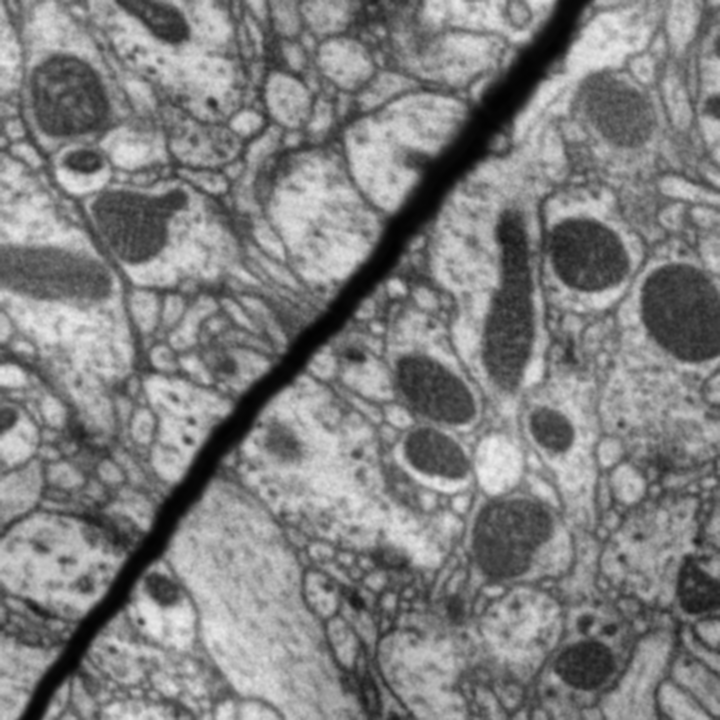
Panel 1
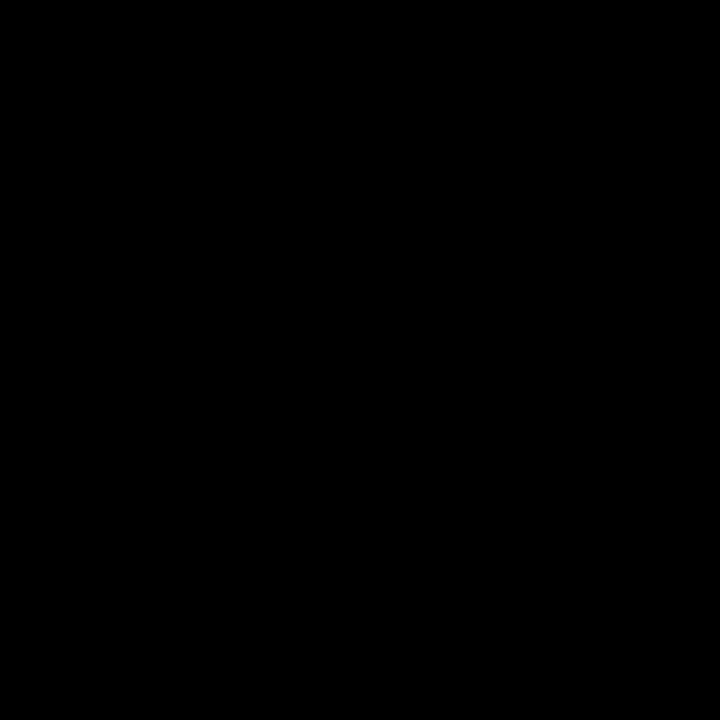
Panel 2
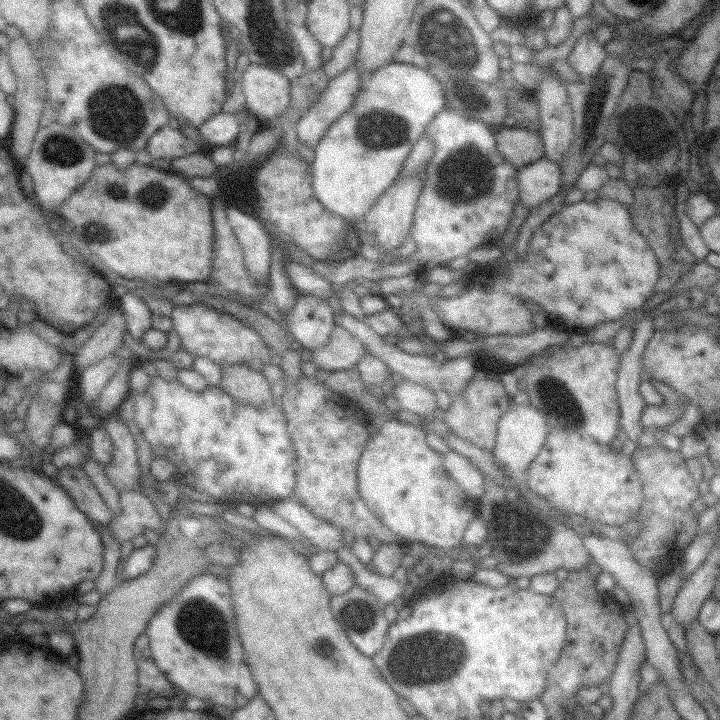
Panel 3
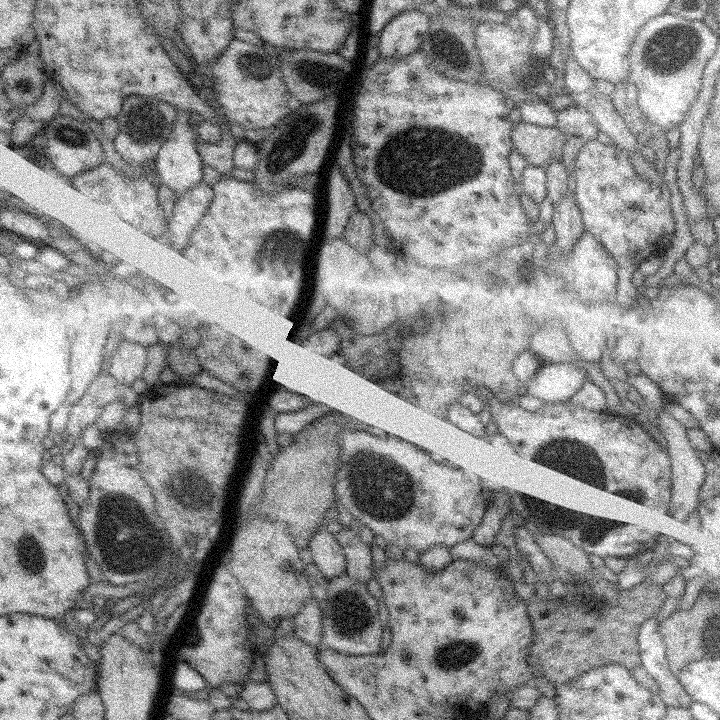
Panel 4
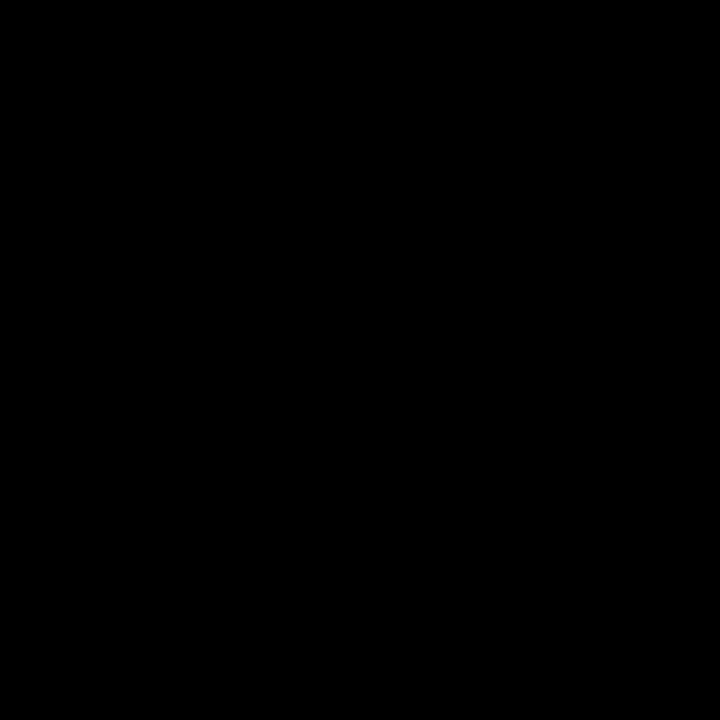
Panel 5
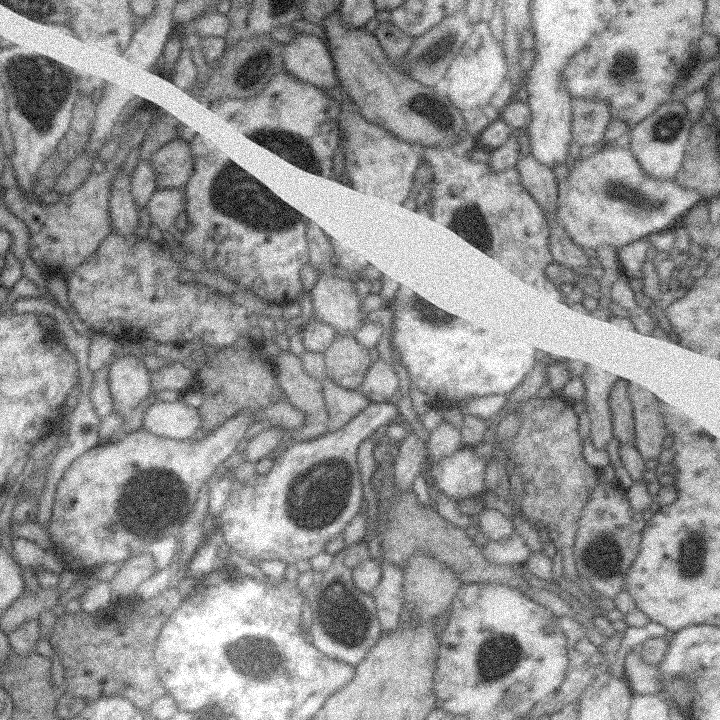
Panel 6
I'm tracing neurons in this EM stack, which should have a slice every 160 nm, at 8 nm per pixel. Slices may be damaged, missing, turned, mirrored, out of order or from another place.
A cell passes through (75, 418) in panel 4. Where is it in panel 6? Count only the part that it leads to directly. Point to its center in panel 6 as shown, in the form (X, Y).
(622, 418)

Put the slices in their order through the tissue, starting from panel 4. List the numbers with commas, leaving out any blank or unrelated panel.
4, 6, 3, 1

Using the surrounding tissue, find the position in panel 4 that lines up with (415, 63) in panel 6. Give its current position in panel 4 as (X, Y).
(320, 75)

